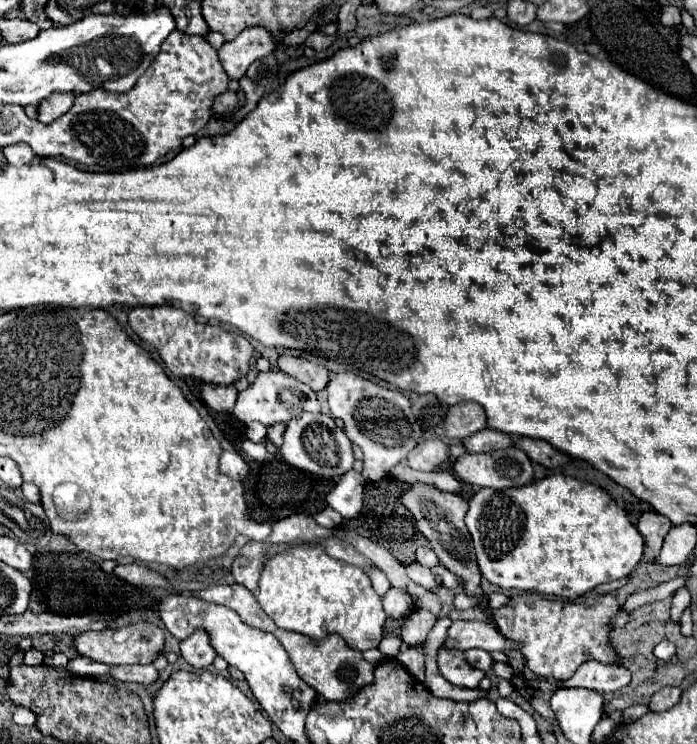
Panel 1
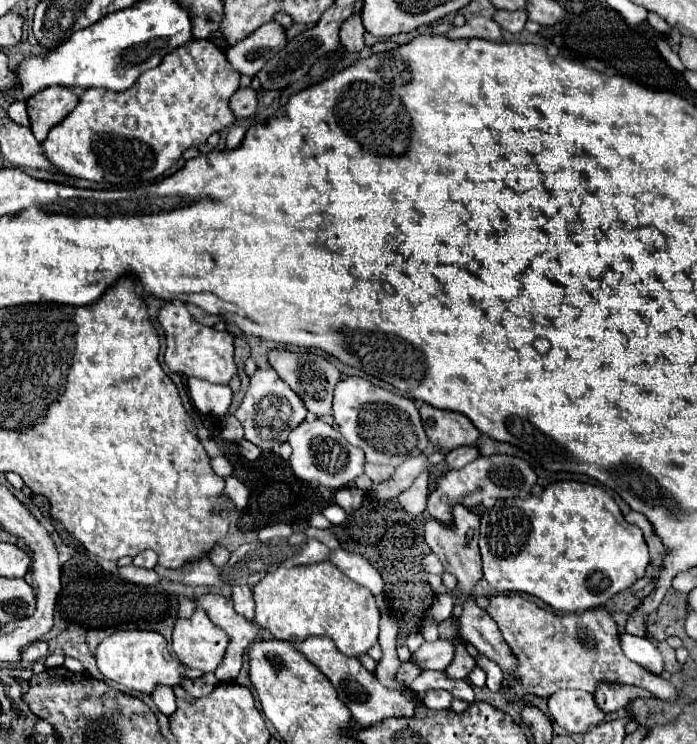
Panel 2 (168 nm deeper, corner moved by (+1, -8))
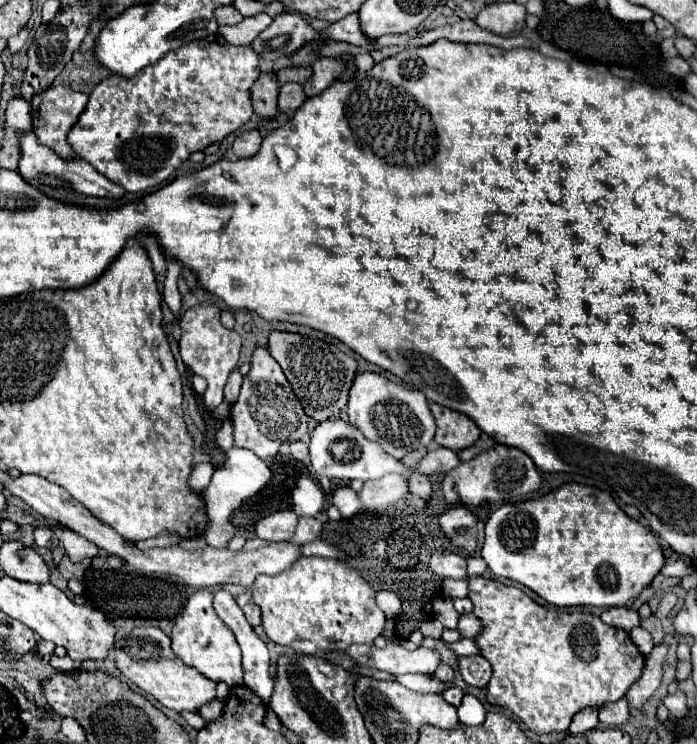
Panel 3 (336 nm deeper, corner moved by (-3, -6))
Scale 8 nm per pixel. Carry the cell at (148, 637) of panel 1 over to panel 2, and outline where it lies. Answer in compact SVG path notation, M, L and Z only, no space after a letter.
M124 630L108 636L96 648L96 662L106 680L112 680L116 684L122 684L130 690L138 690L144 694L150 694L158 684L178 686L182 676L188 678L202 676L200 670L190 670L178 664L168 652L166 638L154 630Z

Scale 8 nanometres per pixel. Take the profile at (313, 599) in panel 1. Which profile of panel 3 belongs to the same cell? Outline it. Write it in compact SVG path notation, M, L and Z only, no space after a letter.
M310 556L298 558L288 570L274 576L258 576L252 584L252 600L262 610L262 626L276 644L290 646L300 654L320 654L326 650L342 650L350 644L372 644L384 632L386 616L376 606L376 590L348 564L332 558Z

